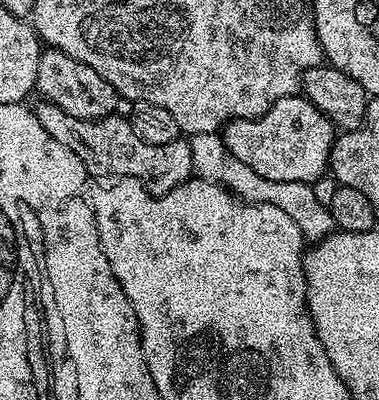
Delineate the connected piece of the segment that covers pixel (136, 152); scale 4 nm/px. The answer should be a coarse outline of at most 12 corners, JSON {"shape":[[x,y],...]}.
{"shape":[[40,101],[38,121],[100,181],[163,193],[193,178],[181,137],[150,145],[120,113],[79,119]]}

